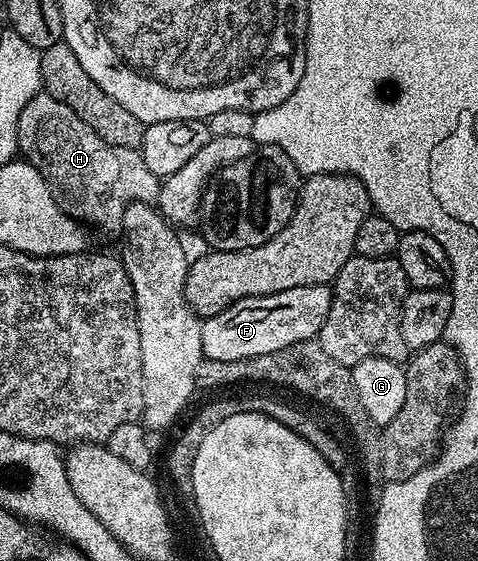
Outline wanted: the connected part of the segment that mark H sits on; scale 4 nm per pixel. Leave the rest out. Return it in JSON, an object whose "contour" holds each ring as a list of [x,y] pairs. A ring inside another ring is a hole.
{"contour":[[[46,92],[33,96],[21,112],[19,150],[45,176],[63,211],[80,224],[92,222],[103,230],[118,231],[129,204],[158,199],[161,179],[145,168],[138,149],[117,148],[101,140],[73,108],[53,100]]]}

